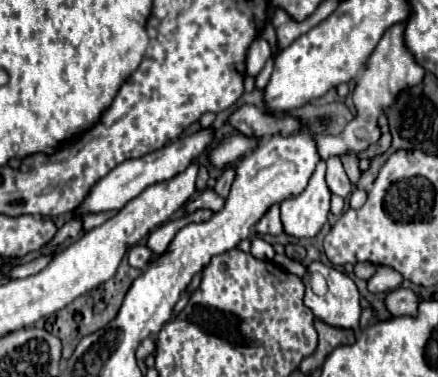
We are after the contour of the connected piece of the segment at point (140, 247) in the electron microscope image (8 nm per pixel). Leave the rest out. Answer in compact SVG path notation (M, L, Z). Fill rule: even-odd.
M137 244L137 246L129 248L127 258L129 258L129 264L131 264L133 268L141 268L141 270L143 270L143 268L151 262L153 250L149 250L147 244Z

